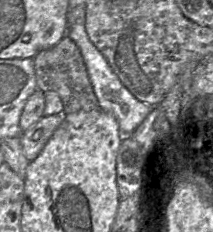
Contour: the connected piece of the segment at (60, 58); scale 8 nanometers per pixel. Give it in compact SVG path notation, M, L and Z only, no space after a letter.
M65 35L53 47L40 51L33 57L33 60L37 89L43 92L56 92L63 102L64 114L101 109L93 91L81 51L69 36Z

